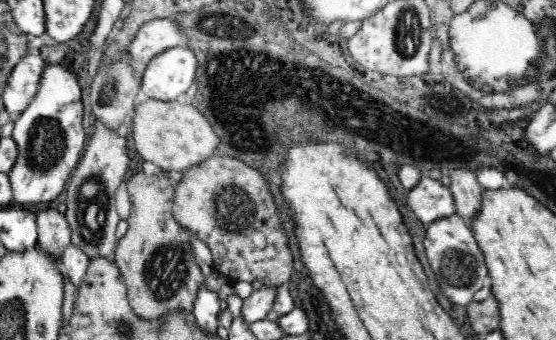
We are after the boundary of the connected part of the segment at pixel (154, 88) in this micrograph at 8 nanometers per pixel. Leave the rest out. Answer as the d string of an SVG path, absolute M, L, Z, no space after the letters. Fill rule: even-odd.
M184 46L169 47L154 55L141 75L141 92L149 99L174 102L194 85L194 53Z

